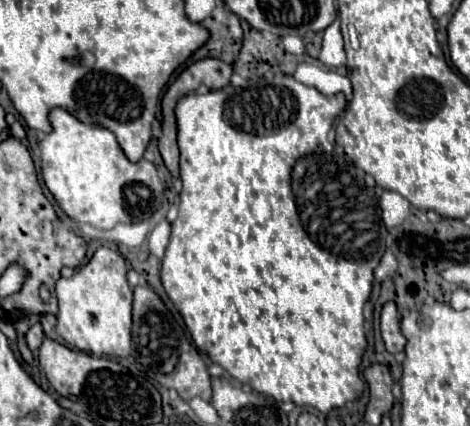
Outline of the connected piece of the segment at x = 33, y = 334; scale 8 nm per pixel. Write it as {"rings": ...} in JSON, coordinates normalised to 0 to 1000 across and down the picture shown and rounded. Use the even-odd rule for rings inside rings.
{"rings":[[[74,758],[74,763],[53,782],[53,800],[57,800],[57,810],[62,810],[66,824],[74,824],[74,819],[87,810],[91,791],[96,791],[96,786],[91,786],[91,772],[87,772],[83,758]]]}

